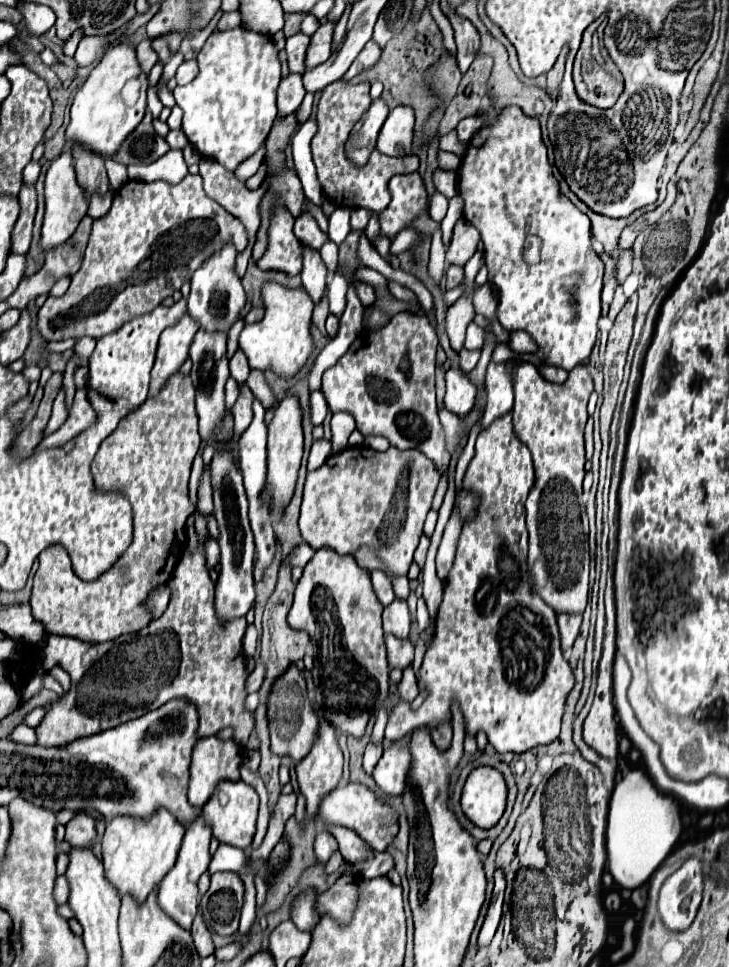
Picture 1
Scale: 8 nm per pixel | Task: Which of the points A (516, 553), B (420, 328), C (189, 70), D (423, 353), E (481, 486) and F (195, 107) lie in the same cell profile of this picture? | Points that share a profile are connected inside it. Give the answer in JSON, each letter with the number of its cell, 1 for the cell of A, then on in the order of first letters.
{"A":1,"B":2,"C":3,"D":2,"E":1,"F":4}

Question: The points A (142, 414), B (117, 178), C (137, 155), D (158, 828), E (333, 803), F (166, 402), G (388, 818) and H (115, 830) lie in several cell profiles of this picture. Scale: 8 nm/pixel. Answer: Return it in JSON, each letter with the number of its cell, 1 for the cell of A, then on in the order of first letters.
{"A":1,"B":2,"C":3,"D":4,"E":5,"F":1,"G":5,"H":4}

